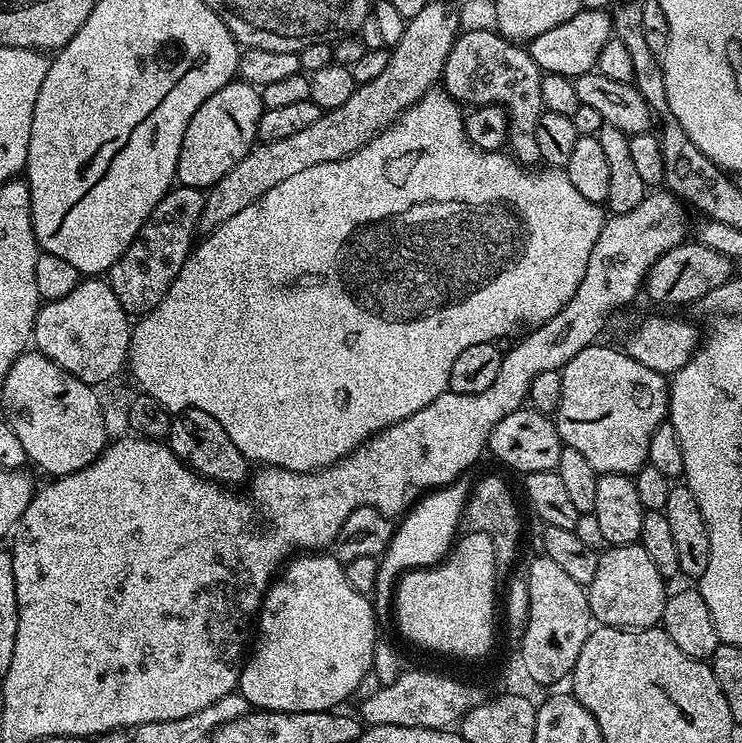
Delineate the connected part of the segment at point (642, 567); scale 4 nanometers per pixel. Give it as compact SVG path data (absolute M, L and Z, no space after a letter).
M639 542L605 547L598 558L598 571L594 573L594 582L586 585L588 609L592 611L593 621L606 628L635 630L657 627L664 618L664 601L666 599L664 584L666 584L666 578L662 574L658 574L658 566L654 566L650 554L646 554L646 550Z

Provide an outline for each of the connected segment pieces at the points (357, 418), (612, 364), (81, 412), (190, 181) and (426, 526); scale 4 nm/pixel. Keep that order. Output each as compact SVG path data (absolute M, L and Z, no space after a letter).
M430 91L414 106L407 108L396 119L395 124L382 130L379 136L376 136L366 146L362 146L354 154L350 154L338 162L322 162L318 166L310 166L310 170L302 170L299 174L286 178L286 182L278 182L278 186L274 186L274 190L266 190L266 194L257 204L246 206L246 210L238 210L238 214L234 214L234 218L230 218L230 222L222 222L222 226L207 233L203 237L204 241L201 239L193 247L182 270L178 270L178 274L174 278L170 290L162 298L162 302L158 306L154 306L154 310L146 313L133 327L132 345L128 348L126 368L129 373L132 371L133 378L140 383L139 391L143 395L154 398L173 414L184 412L187 408L206 410L206 414L210 414L210 418L215 418L222 426L222 430L226 430L230 442L234 442L234 446L238 446L244 459L249 462L257 460L257 465L285 468L291 472L317 472L320 468L328 468L332 464L337 464L341 458L349 456L359 444L370 439L376 432L402 422L402 418L410 418L410 414L418 414L418 410L422 410L422 406L430 406L430 402L434 402L434 398L449 391L450 366L454 366L454 361L458 359L458 354L462 354L462 350L479 344L500 342L507 332L514 331L520 323L535 326L545 324L550 318L554 318L554 314L558 314L558 310L562 310L562 306L566 306L566 302L570 302L570 298L574 298L574 290L578 290L578 286L582 282L582 274L586 274L586 264L590 262L594 242L598 242L598 234L602 234L602 226L606 219L605 209L594 202L586 202L586 198L582 198L582 194L578 194L574 182L570 182L567 171L563 167L544 166L539 170L529 170L503 151L483 152L481 148L476 148L468 141L468 136L464 132L464 118L465 113L462 111L461 105L447 92Z
M603 343L592 344L582 354L574 354L570 362L560 369L562 378L562 398L558 410L554 413L556 433L567 447L578 450L586 457L586 462L594 466L597 473L622 472L634 474L648 463L650 437L658 426L665 423L668 415L669 381L661 372L634 362L627 352L616 348L603 348Z
M25 350L10 366L4 392L4 412L8 424L22 441L29 461L37 464L49 477L74 474L104 453L109 443L104 425L104 408L93 385L74 378L41 352Z
M239 78L222 86L218 94L210 94L210 98L194 110L194 118L190 118L186 134L182 134L176 180L189 190L207 190L218 183L257 143L258 122L264 109L260 89Z
M463 476L449 485L427 493L416 502L403 517L393 533L391 544L381 557L372 593L373 612L377 627L384 628L392 620L392 605L398 577L413 568L431 567L447 555L455 541L459 520L463 519L468 494L471 491L471 479Z

